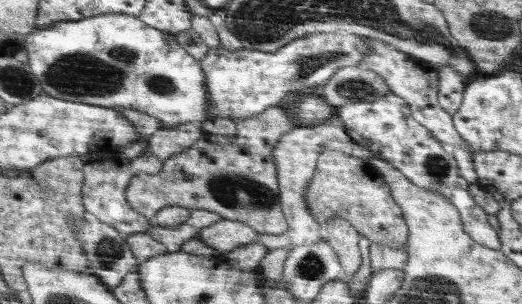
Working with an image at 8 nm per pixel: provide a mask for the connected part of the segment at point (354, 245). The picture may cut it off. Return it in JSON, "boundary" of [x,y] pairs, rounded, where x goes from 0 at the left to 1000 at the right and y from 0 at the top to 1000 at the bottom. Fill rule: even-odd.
{"boundary":[[[642,717],[625,737],[632,786],[628,803],[648,842],[657,905],[676,911],[693,865],[688,799],[688,770],[669,730]]]}

